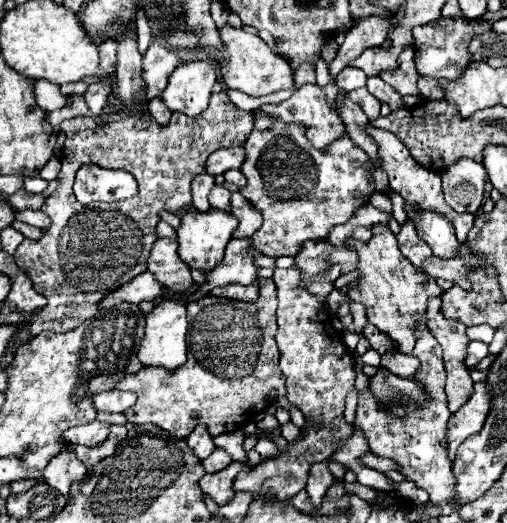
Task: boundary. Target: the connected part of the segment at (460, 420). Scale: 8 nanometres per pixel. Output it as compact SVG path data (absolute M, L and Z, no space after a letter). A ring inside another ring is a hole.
M482 382L474 384L474 394L470 400L450 416L448 430L446 430L446 442L448 442L448 456L454 462L458 446L472 434L478 434L482 430L486 418L486 390L482 388Z

